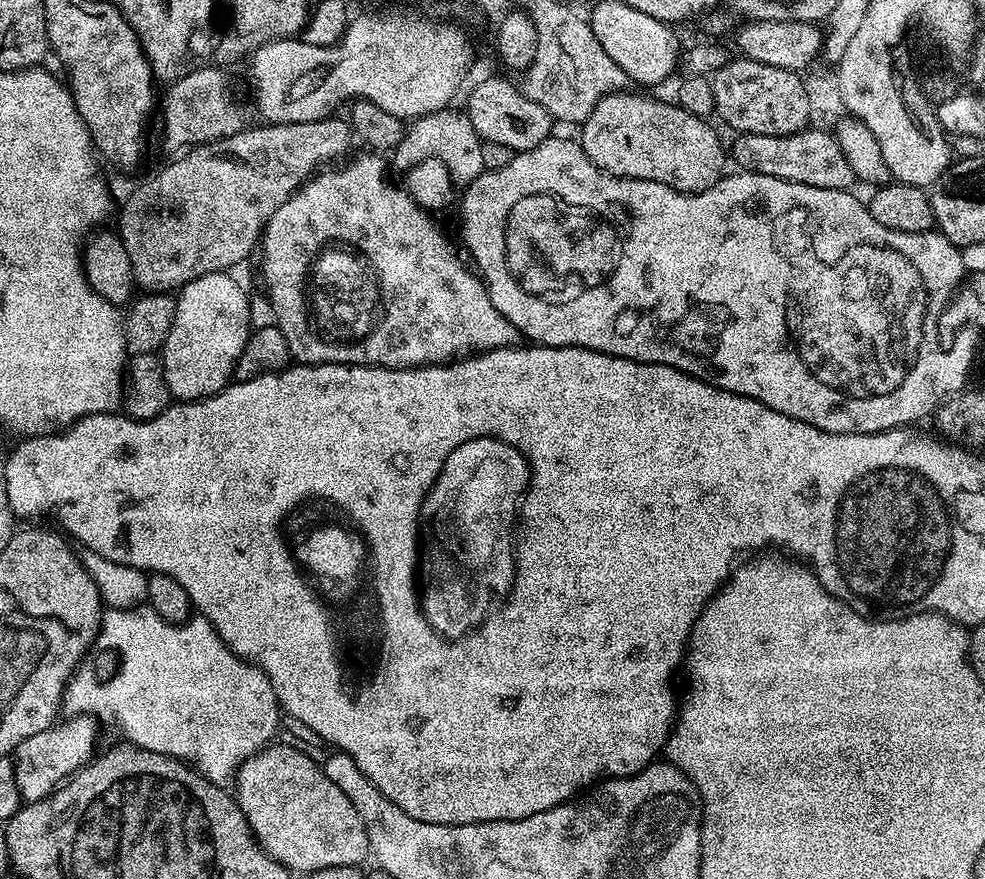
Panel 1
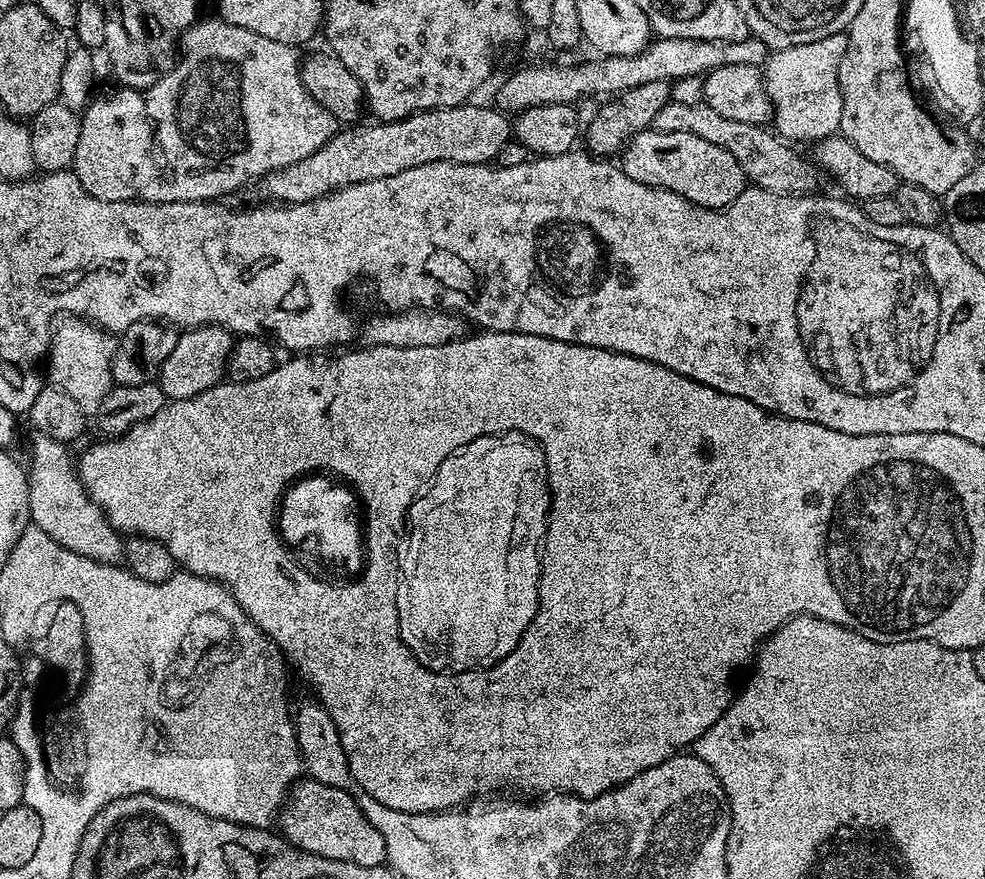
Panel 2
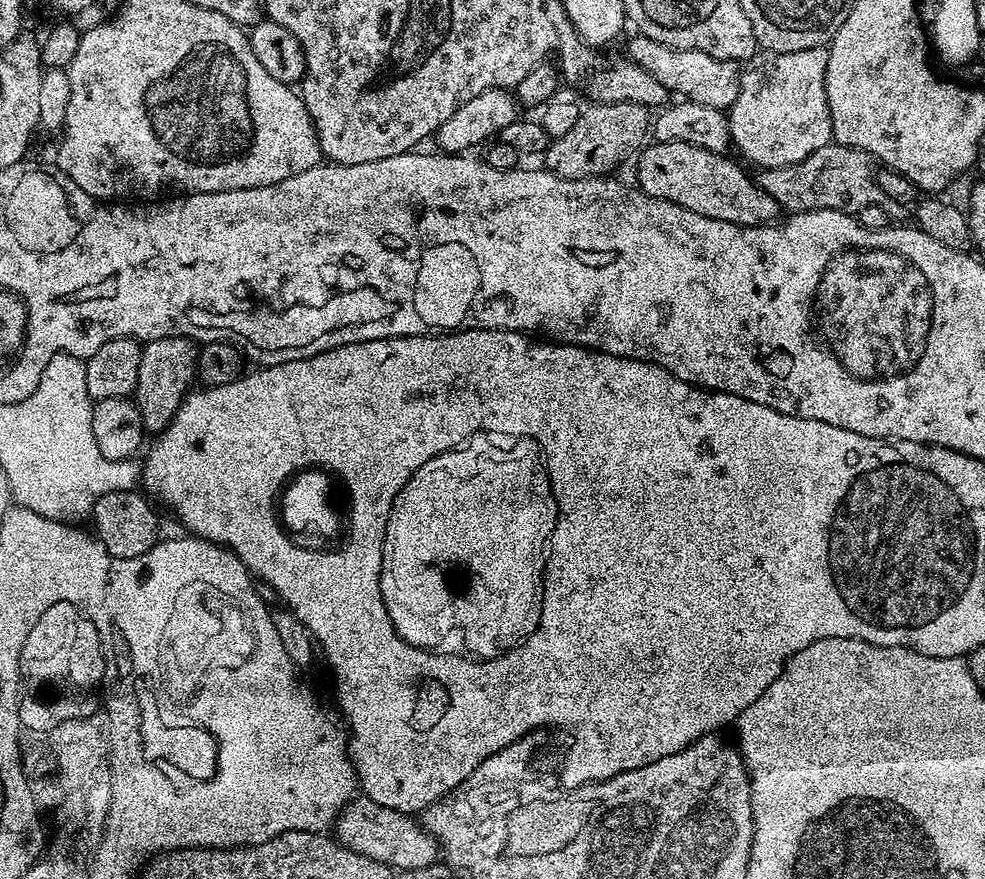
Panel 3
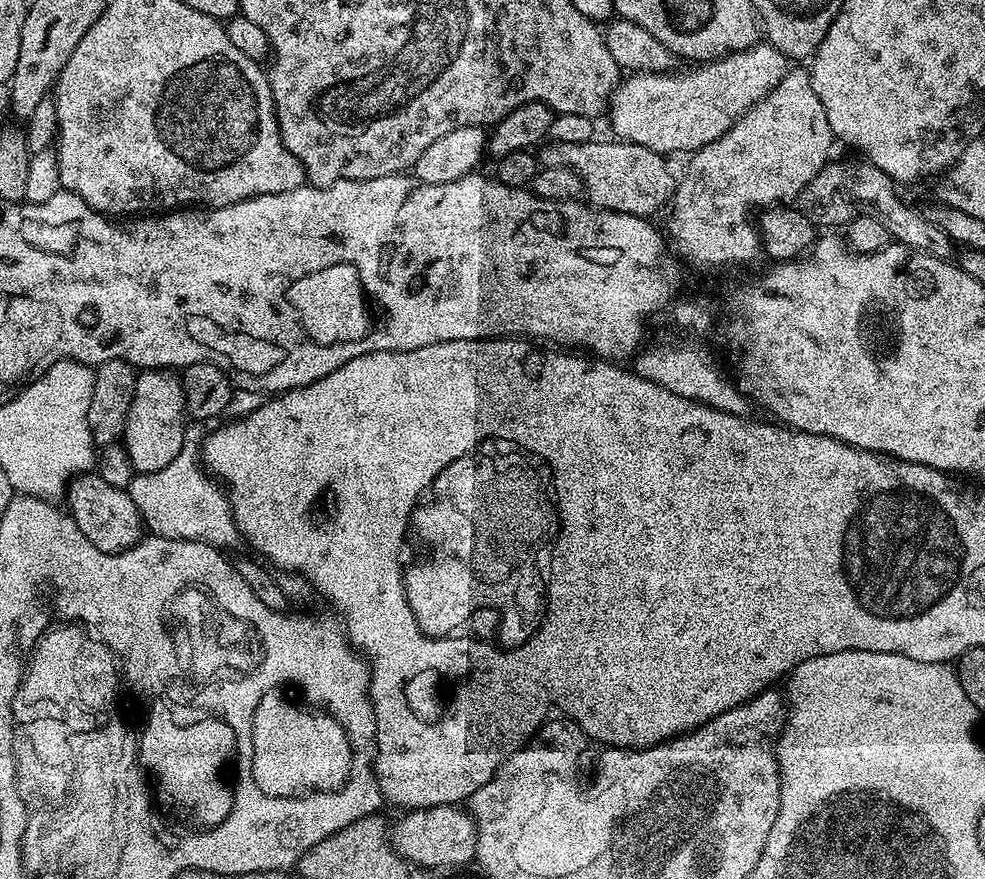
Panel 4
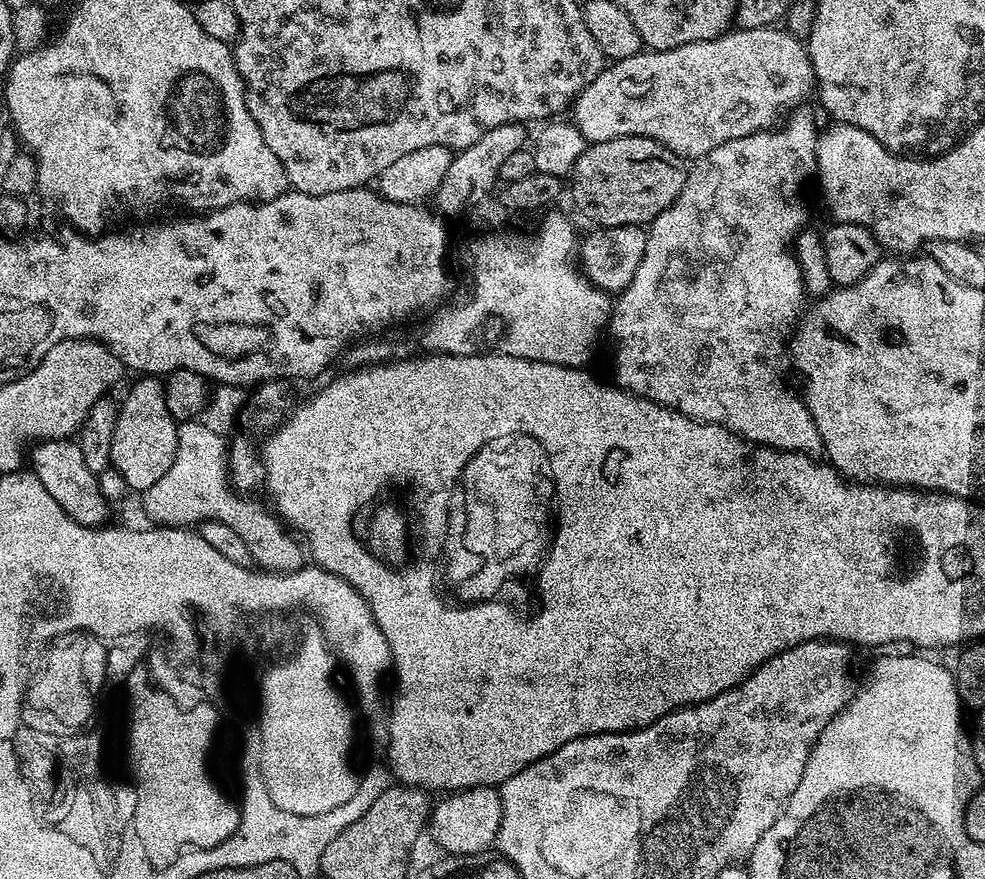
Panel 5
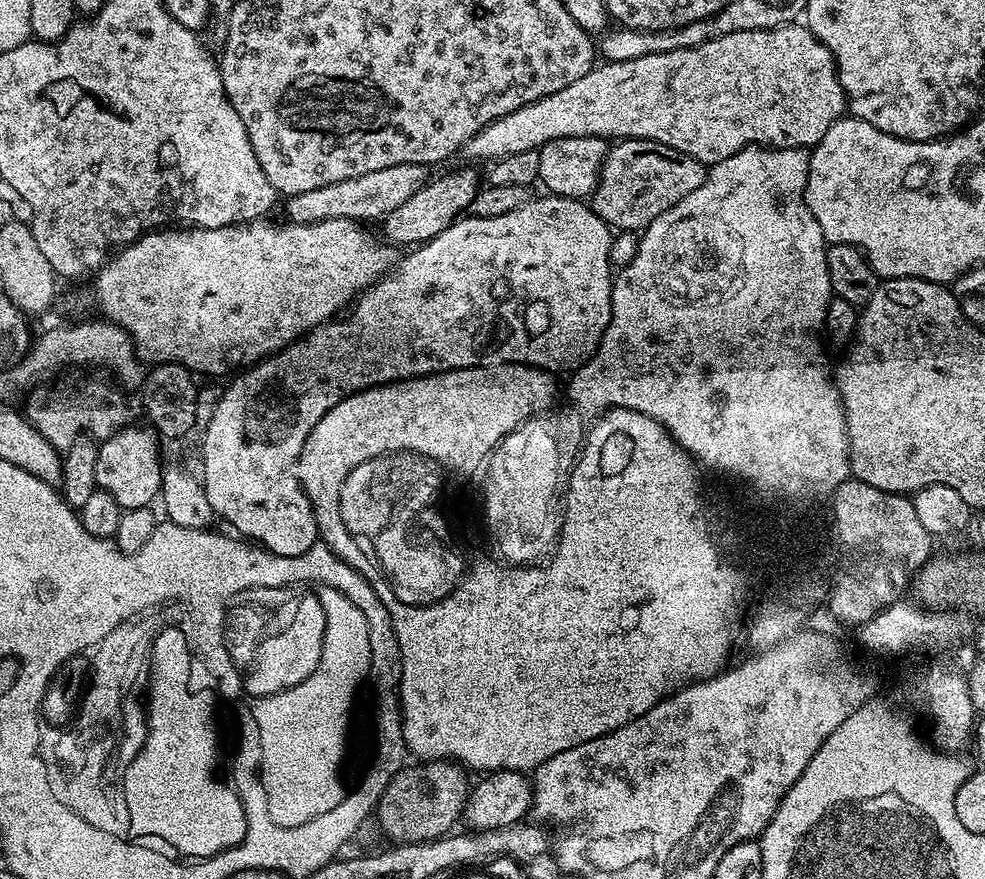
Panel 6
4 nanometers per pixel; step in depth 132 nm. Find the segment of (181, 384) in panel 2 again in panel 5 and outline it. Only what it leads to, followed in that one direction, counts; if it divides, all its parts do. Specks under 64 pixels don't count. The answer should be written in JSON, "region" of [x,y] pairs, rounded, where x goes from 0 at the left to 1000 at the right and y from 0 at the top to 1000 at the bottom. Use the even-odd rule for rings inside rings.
{"region":[[[146,425],[126,451],[126,460],[121,461],[116,485],[116,507],[112,507],[113,531],[128,544],[128,553],[138,562],[144,562],[179,523],[179,513],[185,504],[185,496],[179,493],[181,479],[173,471],[166,452],[166,438],[157,427]]]}

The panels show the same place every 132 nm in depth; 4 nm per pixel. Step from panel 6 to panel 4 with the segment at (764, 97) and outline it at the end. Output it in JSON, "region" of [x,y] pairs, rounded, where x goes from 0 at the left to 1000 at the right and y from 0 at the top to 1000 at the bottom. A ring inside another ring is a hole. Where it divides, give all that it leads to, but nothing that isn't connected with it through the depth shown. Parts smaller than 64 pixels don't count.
{"region":[[[779,48],[729,68],[698,75],[695,82],[648,82],[630,90],[619,115],[621,146],[630,160],[642,160],[671,175],[702,175],[733,157],[778,107],[794,93],[801,69]]]}

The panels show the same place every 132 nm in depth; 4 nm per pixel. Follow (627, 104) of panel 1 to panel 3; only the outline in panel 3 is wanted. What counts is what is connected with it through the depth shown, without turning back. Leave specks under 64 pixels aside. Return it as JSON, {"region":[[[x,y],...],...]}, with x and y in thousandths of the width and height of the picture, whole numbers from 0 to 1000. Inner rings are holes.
{"region":[[[685,157],[670,163],[674,164],[659,163],[645,183],[645,187],[647,185],[647,207],[645,206],[645,208],[648,210],[649,217],[655,218],[657,223],[687,232],[696,239],[705,239],[705,243],[713,243],[717,248],[725,248],[742,255],[753,255],[757,259],[785,254],[789,249],[787,246],[793,245],[792,232],[786,230],[786,225],[782,225],[782,221],[778,221],[778,216],[774,216],[771,208],[764,201],[762,205],[745,183],[738,182],[740,180],[738,176],[722,173]]]}

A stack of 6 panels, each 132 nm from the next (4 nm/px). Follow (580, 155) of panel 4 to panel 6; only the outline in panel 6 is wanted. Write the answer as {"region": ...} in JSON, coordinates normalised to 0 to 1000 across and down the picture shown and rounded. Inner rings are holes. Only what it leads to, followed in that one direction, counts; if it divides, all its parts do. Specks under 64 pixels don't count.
{"region":[[[632,159],[624,163],[613,179],[608,207],[597,232],[617,258],[652,264],[664,248],[707,216],[717,200],[716,188],[682,167],[662,159]]]}

